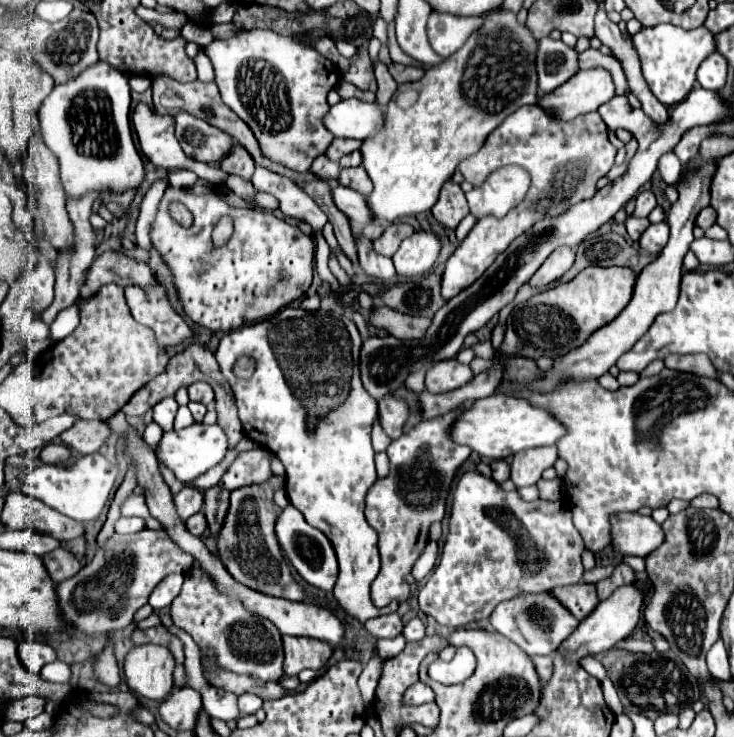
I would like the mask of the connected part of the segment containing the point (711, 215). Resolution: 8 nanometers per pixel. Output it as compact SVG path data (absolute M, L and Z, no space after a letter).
M705 207L699 215L697 215L697 225L701 227L701 229L709 229L713 223L715 223L715 209L713 207Z

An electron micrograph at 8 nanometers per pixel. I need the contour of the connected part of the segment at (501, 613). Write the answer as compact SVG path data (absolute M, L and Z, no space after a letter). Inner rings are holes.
M529 593L529 595L515 595L513 599L501 601L489 617L493 629L513 643L517 643L529 657L533 655L551 655L557 647L575 631L579 621L553 593Z

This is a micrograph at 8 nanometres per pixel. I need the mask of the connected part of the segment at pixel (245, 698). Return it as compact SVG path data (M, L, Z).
M239 695L239 711L241 713L255 713L261 707L261 699L257 695Z

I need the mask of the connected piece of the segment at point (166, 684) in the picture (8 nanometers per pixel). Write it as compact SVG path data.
M147 643L133 647L127 653L123 675L131 693L153 701L163 701L171 695L173 689L173 667L175 659L165 647Z

